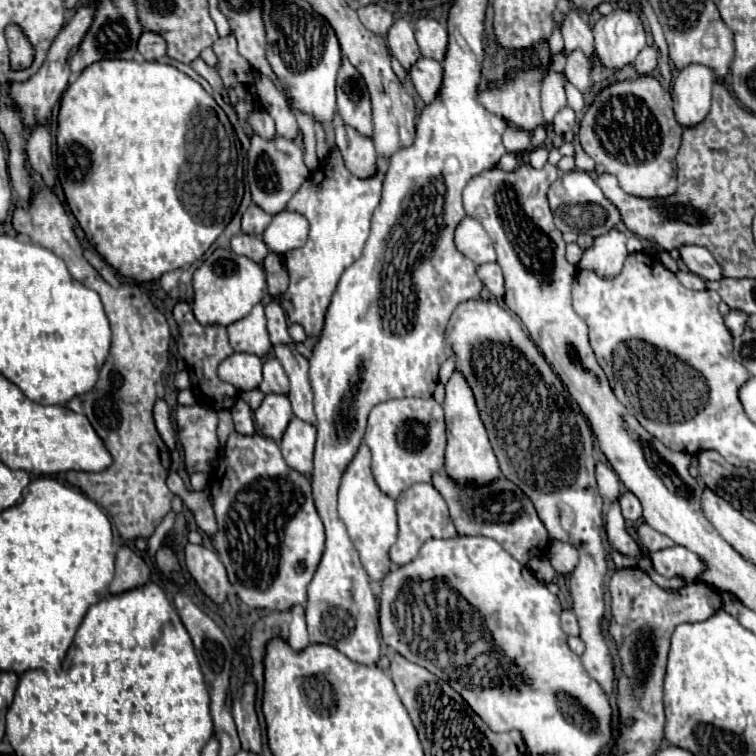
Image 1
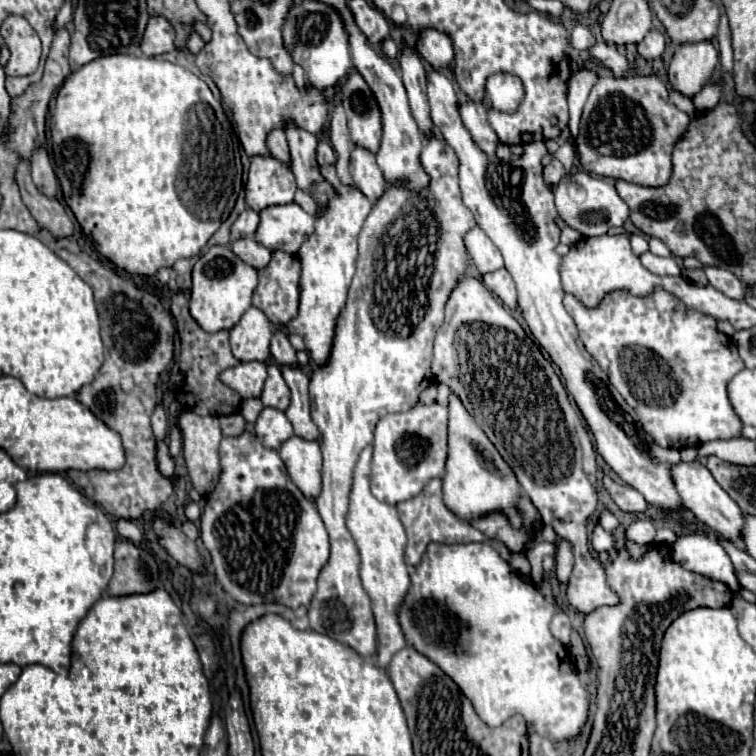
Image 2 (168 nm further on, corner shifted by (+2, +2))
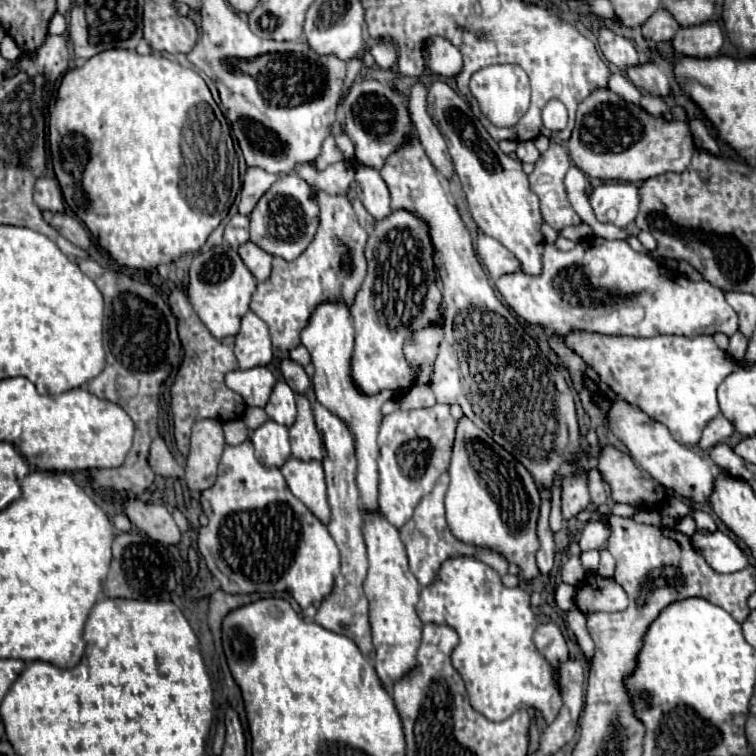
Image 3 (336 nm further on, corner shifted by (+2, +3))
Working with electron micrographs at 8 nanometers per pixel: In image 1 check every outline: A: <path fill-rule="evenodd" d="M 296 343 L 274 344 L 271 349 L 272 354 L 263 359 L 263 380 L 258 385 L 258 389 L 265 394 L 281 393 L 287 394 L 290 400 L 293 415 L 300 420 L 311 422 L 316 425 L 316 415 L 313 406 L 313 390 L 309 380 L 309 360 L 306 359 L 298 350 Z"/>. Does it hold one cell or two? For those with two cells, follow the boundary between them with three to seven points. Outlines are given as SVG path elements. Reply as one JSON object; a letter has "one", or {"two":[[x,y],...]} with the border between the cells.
{"A":{"two":[[272,353],[287,375],[287,393]]}}

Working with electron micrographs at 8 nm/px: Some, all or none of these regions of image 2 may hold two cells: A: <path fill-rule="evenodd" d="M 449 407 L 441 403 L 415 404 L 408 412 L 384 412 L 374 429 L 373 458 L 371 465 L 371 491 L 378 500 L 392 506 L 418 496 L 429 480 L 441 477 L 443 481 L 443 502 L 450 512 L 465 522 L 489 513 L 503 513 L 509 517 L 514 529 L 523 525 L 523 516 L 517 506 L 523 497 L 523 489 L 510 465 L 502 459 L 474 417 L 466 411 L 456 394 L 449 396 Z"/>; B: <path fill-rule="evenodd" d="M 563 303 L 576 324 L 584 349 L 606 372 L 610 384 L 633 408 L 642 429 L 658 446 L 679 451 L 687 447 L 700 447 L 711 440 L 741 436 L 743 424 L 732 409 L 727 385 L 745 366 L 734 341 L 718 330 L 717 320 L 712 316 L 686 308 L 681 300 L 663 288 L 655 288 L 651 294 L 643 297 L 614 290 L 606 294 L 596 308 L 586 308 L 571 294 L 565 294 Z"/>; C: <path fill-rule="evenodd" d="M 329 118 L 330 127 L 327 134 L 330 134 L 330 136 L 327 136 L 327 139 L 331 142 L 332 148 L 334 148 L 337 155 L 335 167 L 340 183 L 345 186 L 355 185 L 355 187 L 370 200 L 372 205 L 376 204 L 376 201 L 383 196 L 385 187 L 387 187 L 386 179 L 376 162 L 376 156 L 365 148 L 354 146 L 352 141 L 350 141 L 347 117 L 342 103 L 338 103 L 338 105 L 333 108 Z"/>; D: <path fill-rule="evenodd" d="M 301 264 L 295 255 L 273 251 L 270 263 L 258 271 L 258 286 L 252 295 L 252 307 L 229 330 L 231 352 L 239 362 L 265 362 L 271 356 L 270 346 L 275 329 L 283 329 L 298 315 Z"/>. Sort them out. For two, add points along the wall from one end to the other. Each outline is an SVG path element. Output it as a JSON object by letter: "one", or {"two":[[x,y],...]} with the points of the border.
{"A":{"two":[[449,407],[446,424],[446,459],[443,477]]},"B":"one","C":{"two":[[354,146],[348,158],[348,169],[353,184]]},"D":{"two":[[252,305],[257,307],[275,328]]}}

